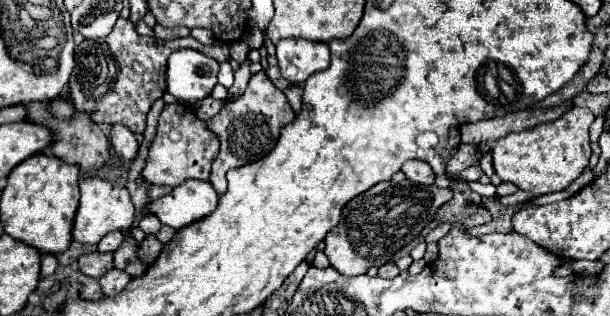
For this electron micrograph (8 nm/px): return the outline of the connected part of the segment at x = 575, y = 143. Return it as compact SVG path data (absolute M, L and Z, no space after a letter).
M574 107L556 121L542 123L520 133L508 133L492 147L492 163L498 177L502 181L514 183L518 189L532 195L564 191L588 167L588 159L592 155L588 129L592 121L594 115L590 109Z

